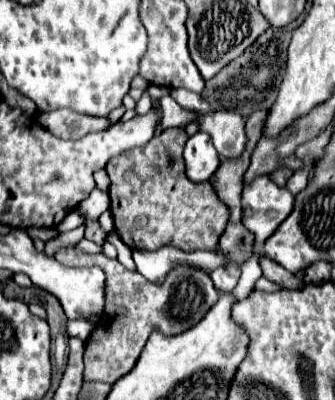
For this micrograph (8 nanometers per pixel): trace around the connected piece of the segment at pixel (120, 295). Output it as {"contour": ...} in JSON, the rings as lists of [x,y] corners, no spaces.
{"contour":[[[72,246],[62,248],[56,252],[56,260],[64,264],[64,256],[72,254],[70,266],[100,266],[108,278],[108,286],[104,286],[104,314],[100,322],[96,324],[94,332],[86,340],[86,352],[84,352],[84,380],[98,380],[106,384],[114,384],[120,376],[128,374],[148,336],[152,330],[160,330],[166,336],[176,336],[186,332],[188,328],[196,326],[206,312],[216,304],[218,292],[212,284],[210,274],[200,272],[198,268],[172,268],[172,272],[164,278],[164,284],[152,284],[144,280],[144,276],[136,270],[124,268],[118,260],[106,258],[104,254],[84,254]]]}

